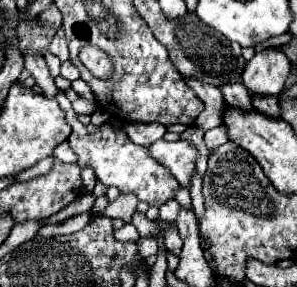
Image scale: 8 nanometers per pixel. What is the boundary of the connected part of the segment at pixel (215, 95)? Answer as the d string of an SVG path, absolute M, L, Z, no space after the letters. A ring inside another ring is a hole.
M189 80L187 84L193 88L193 92L205 104L205 110L197 116L195 126L199 126L201 130L209 130L209 128L219 126L223 120L223 114L225 114L225 100L223 100L221 90L217 86L209 86L209 84L203 84L197 80Z

